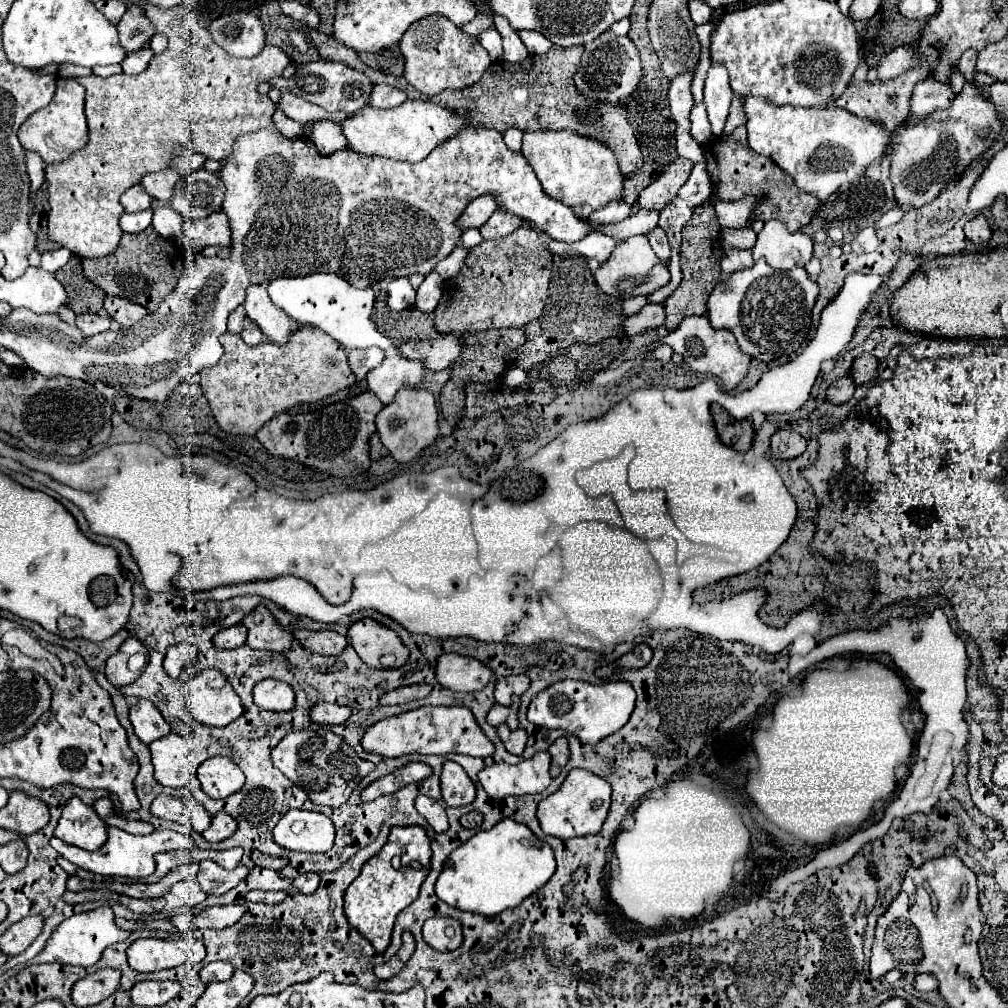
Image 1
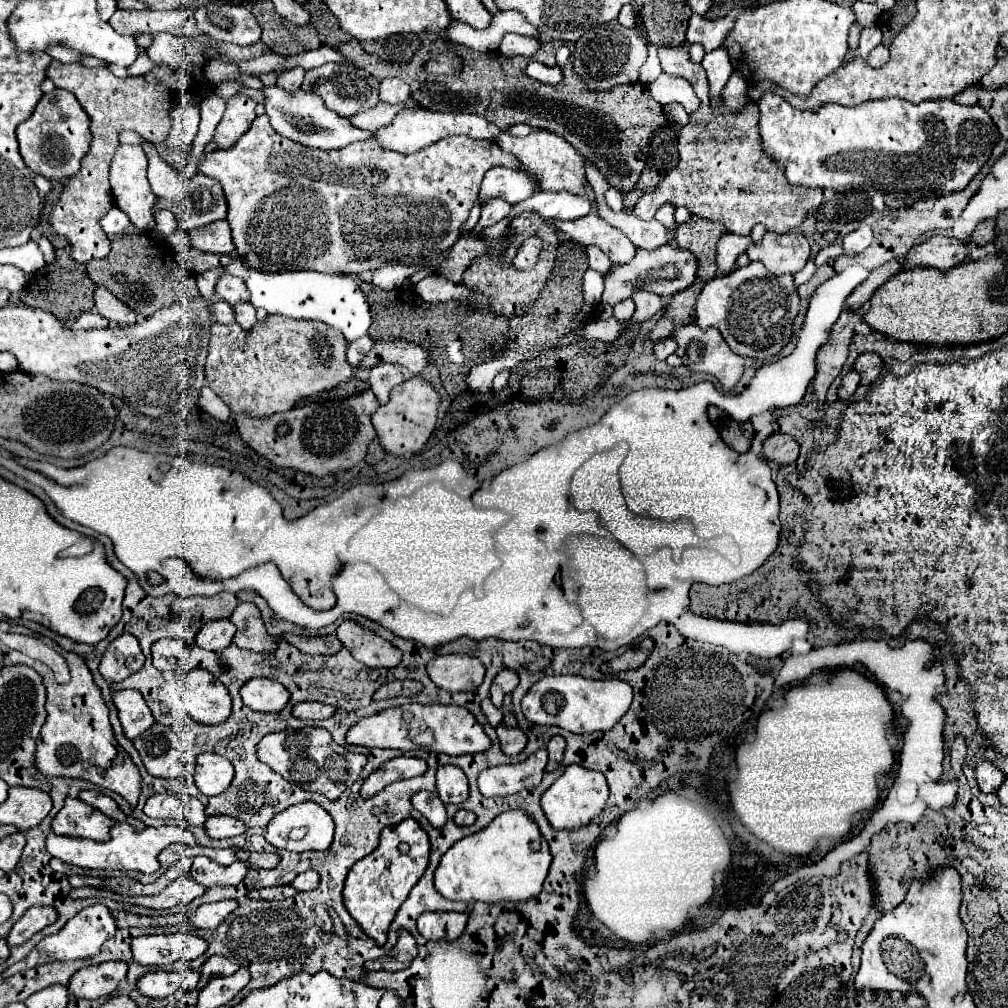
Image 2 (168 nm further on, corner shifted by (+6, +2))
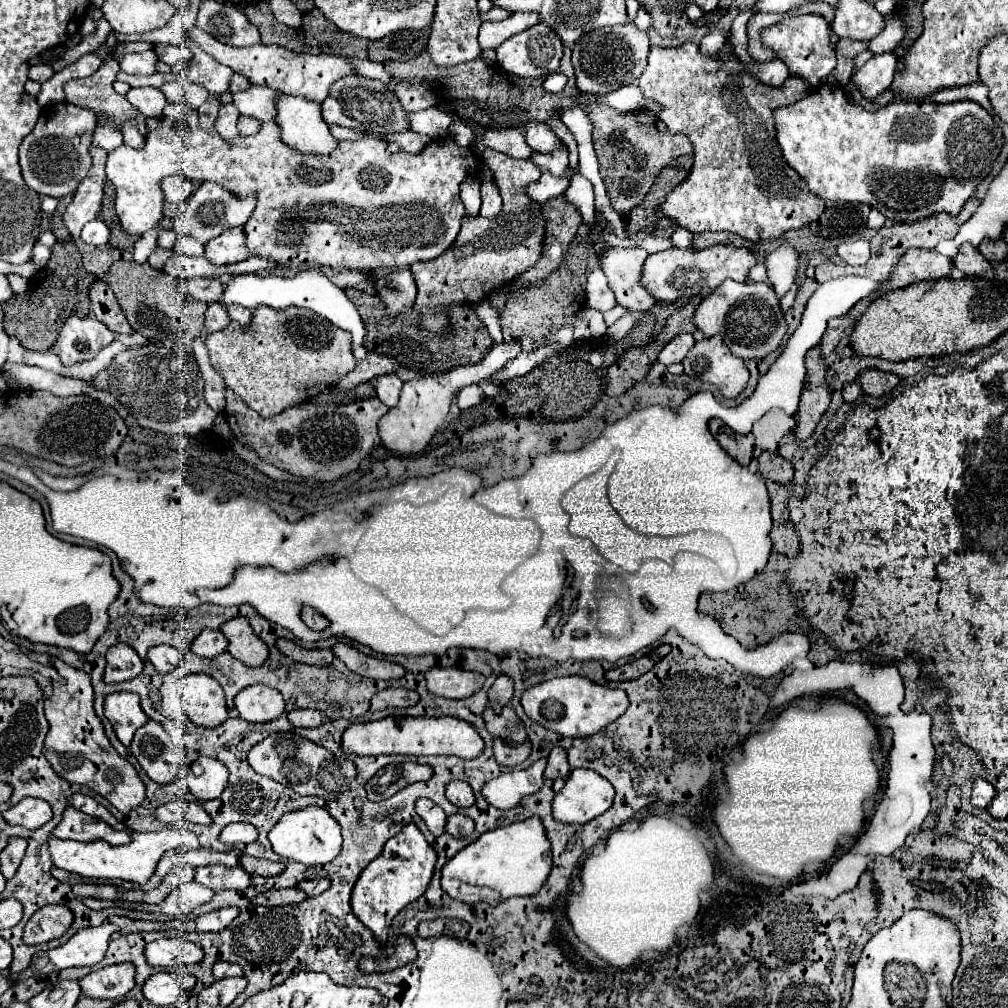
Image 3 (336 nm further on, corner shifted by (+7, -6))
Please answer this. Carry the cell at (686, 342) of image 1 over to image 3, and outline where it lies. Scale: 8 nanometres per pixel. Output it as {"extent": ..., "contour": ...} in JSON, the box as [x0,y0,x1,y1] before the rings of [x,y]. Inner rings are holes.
{"extent":[683,338,749,398],"contour":[[[703,338],[683,358],[685,374],[709,384],[715,384],[725,398],[737,398],[749,380],[749,370],[743,358],[735,358],[723,338]]]}

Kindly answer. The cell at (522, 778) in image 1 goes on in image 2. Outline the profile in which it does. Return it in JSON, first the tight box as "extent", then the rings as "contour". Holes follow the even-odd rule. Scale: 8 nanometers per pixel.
{"extent":[478,750,548,796],"contour":[[[536,750],[528,760],[518,764],[492,766],[478,774],[478,788],[482,796],[508,796],[524,788],[538,788],[548,762],[546,750]]]}

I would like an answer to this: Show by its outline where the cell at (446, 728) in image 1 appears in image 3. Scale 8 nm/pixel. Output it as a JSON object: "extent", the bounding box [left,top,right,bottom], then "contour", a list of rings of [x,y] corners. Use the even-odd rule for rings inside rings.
{"extent":[341,716,483,760],"contour":[[[387,716],[383,720],[365,722],[365,724],[351,724],[343,732],[341,748],[345,754],[443,754],[443,756],[459,756],[465,760],[477,758],[483,752],[483,740],[469,722],[443,716],[443,718],[393,718]]]}

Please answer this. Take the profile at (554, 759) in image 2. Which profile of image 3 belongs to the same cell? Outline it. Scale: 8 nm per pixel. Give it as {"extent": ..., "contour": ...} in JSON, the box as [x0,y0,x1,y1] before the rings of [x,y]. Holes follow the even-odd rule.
{"extent":[545,748,571,778],"contour":[[[553,748],[549,758],[547,758],[547,770],[545,770],[545,778],[567,778],[571,772],[569,762],[567,762],[567,752],[563,748]]]}

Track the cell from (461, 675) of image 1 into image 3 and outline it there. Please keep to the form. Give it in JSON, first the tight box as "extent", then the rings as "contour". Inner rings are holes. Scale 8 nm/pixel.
{"extent":[425,668,485,698],"contour":[[[431,668],[425,672],[427,690],[443,698],[467,698],[481,690],[485,678],[479,672],[459,668]]]}

